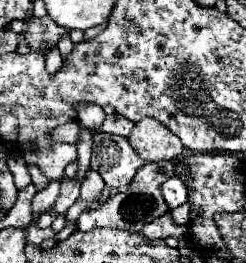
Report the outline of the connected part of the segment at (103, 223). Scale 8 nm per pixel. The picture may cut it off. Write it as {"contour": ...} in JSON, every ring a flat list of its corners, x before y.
{"contour":[[170,161,146,163,144,167,138,169,136,177,124,191,110,195,110,199,100,203,94,211,82,213,78,219,78,229,90,231,94,227,124,227,134,233,140,233,146,223,162,217,168,211,168,205,164,203,164,197,162,197,162,183,172,175,174,175,174,165]]}

